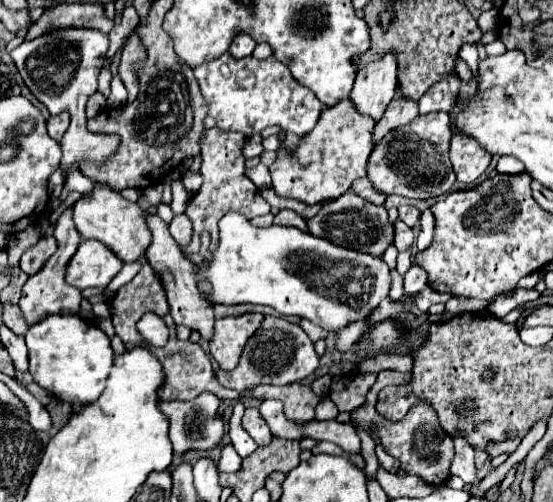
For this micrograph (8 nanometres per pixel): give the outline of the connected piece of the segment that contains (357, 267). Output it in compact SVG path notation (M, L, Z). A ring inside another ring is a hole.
M227 213L219 221L219 245L211 253L209 267L203 271L201 279L211 285L211 289L205 291L205 299L211 305L227 305L227 307L239 303L269 305L281 315L309 319L311 323L327 331L339 331L353 321L365 319L389 295L391 289L389 267L379 257L337 247L329 241L313 237L311 233L303 233L295 227L275 227L275 225L255 227L239 213Z

